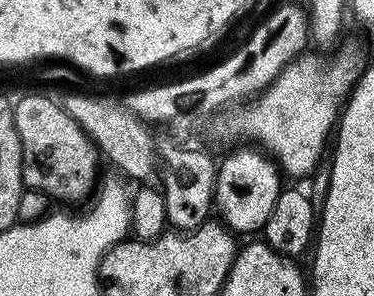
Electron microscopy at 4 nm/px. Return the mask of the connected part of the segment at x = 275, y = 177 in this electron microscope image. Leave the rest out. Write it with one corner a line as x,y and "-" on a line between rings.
251,146
238,148
241,149
218,163
214,209
220,221
231,232
238,235
255,231
258,233
264,229
267,218
271,216
272,207
283,187
283,176
276,161
264,151

